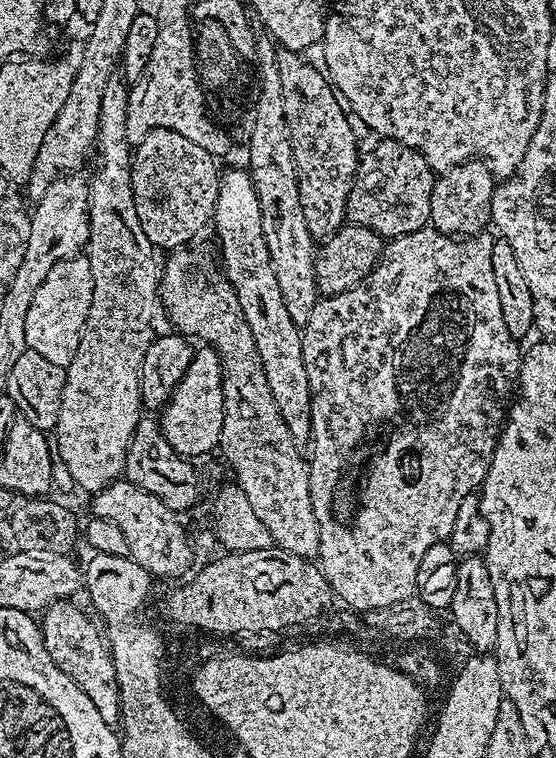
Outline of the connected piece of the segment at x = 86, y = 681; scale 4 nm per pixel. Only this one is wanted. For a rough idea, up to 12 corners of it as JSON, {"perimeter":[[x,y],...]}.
{"perimeter":[[75,603],[51,604],[47,659],[90,698],[101,725],[120,724],[110,656]]}

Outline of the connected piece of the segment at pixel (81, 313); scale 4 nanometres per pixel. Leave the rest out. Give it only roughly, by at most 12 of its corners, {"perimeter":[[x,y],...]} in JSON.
{"perimeter":[[53,264],[32,291],[24,343],[71,364],[94,276]]}

